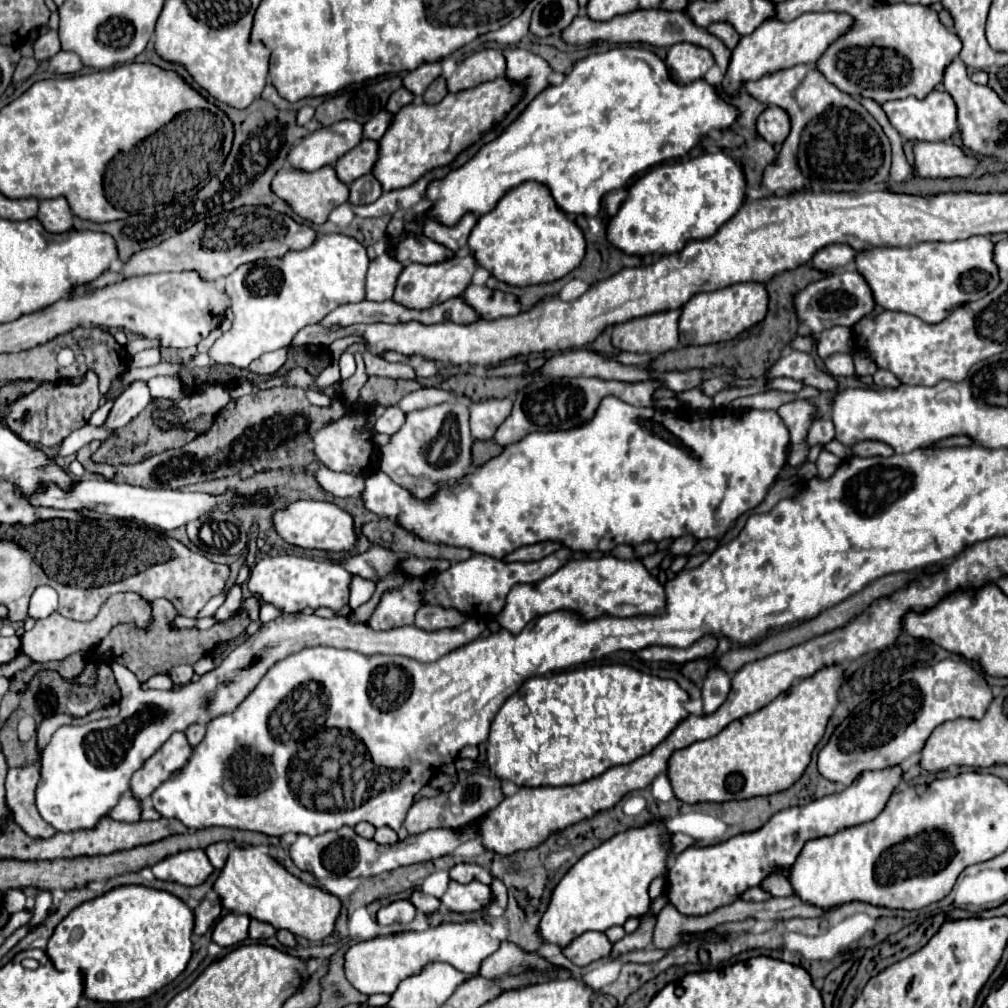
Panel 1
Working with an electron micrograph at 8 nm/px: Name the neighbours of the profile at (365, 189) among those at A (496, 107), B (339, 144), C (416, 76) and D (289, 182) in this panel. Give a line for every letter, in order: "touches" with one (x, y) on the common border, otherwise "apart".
A: touches (377, 180)
B: apart
C: apart
D: touches (348, 193)

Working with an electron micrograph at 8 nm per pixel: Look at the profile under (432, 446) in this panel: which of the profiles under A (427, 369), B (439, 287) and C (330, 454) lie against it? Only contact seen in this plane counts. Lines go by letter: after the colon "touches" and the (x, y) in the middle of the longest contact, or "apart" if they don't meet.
A: apart
B: apart
C: touches (378, 458)

